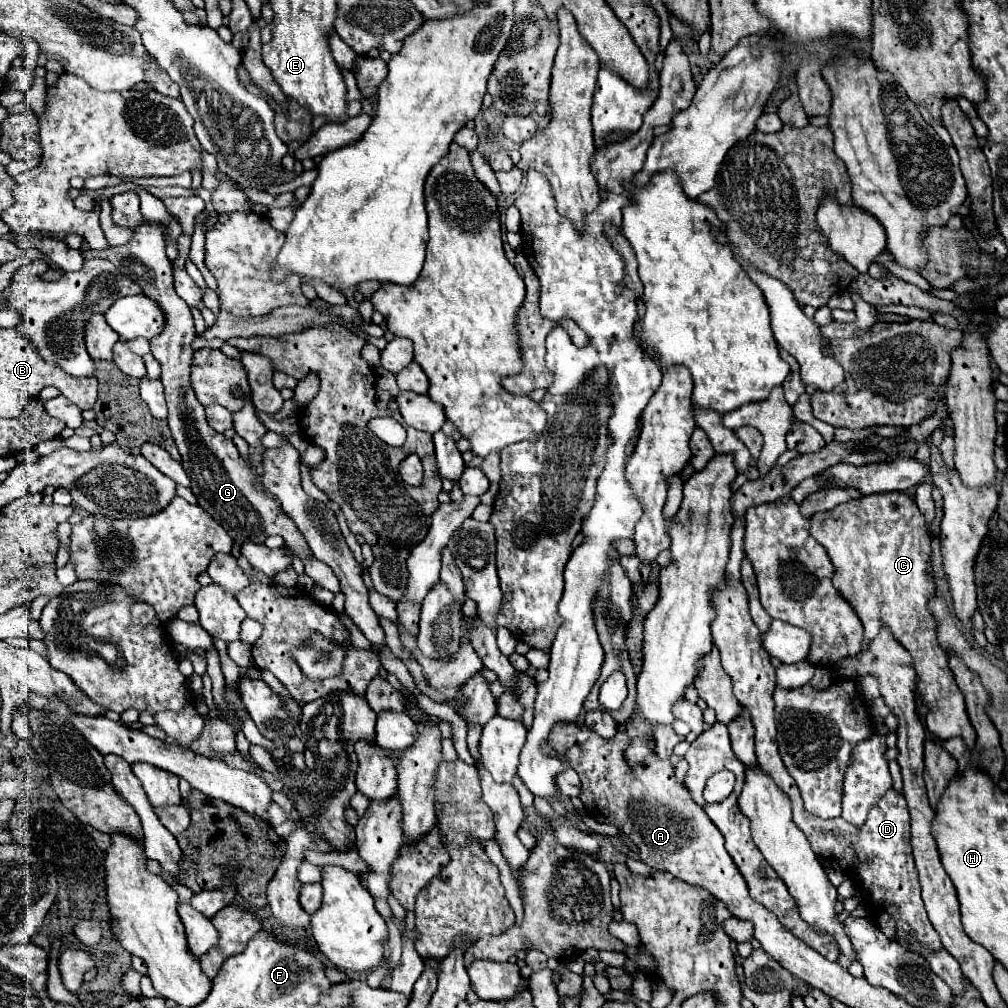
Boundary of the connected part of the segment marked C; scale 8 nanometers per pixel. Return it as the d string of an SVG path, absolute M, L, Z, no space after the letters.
M891 491L891 493L865 495L865 497L861 497L861 499L851 499L851 501L847 501L847 503L841 503L841 505L837 505L837 507L829 509L829 511L815 513L815 515L811 517L811 535L827 549L827 553L829 553L833 565L835 565L833 585L835 585L837 591L841 591L841 595L853 605L853 609L857 611L859 619L863 621L863 627L865 627L863 649L865 649L865 645L879 633L881 625L887 623L889 629L891 629L891 633L897 637L897 641L901 641L901 645L913 655L913 667L915 667L915 671L917 671L917 693L923 697L925 705L931 709L931 711L927 713L927 727L929 727L929 731L931 731L937 739L941 739L941 741L951 739L951 737L963 737L967 747L972 751L975 748L976 732L975 729L973 729L973 725L971 725L971 721L969 721L969 717L967 717L967 709L965 709L963 695L961 695L961 691L959 691L959 687L957 687L957 683L955 683L955 677L953 677L953 673L951 673L951 669L949 669L949 665L947 665L945 649L941 649L941 645L937 645L937 623L933 621L933 613L929 613L929 607L927 607L929 597L933 597L933 593L935 593L935 583L933 583L933 575L931 575L931 545L929 545L929 533L927 533L927 527L925 527L925 517L919 513L915 501L913 501L905 491L901 491L901 493Z

